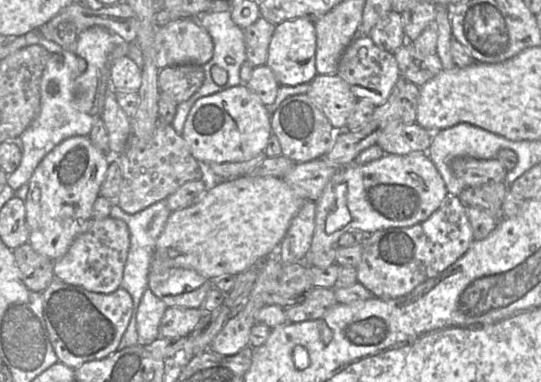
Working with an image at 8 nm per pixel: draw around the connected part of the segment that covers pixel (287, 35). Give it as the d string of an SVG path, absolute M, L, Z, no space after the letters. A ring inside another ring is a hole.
M297 18L276 25L270 41L266 65L273 71L281 86L311 83L317 75L315 56L316 30L313 22L305 18Z

